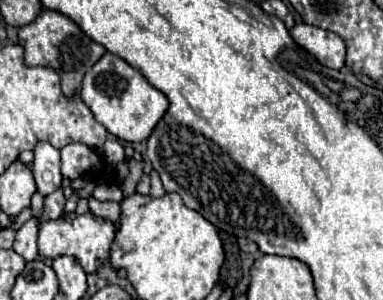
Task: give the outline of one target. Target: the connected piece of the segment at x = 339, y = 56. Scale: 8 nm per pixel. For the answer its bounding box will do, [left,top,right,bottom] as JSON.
[291,24,345,70]

